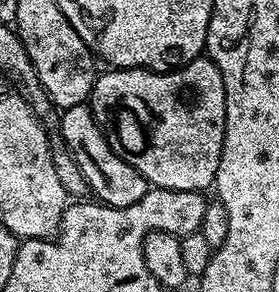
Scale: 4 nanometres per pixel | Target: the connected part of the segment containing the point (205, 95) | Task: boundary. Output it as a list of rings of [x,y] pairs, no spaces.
[[[207,58],[191,60],[189,64],[183,64],[170,72],[149,72],[147,68],[117,68],[104,71],[97,75],[94,91],[116,92],[116,96],[124,96],[124,104],[140,112],[140,120],[148,124],[148,136],[152,136],[152,152],[148,152],[144,160],[136,160],[138,174],[146,177],[149,185],[154,188],[195,192],[211,189],[216,183],[226,126],[224,83],[214,61]]]

